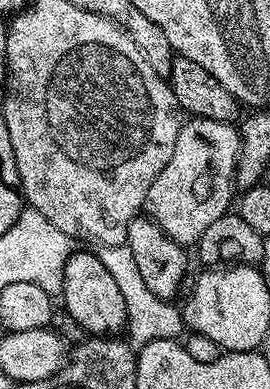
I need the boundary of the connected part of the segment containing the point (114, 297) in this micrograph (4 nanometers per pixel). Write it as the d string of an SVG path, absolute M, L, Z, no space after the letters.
M75 250L68 256L61 287L62 307L73 318L77 318L77 322L81 322L84 333L111 338L126 329L126 302L123 291L117 286L113 275L105 268L105 263L101 262L98 254L91 252Z

